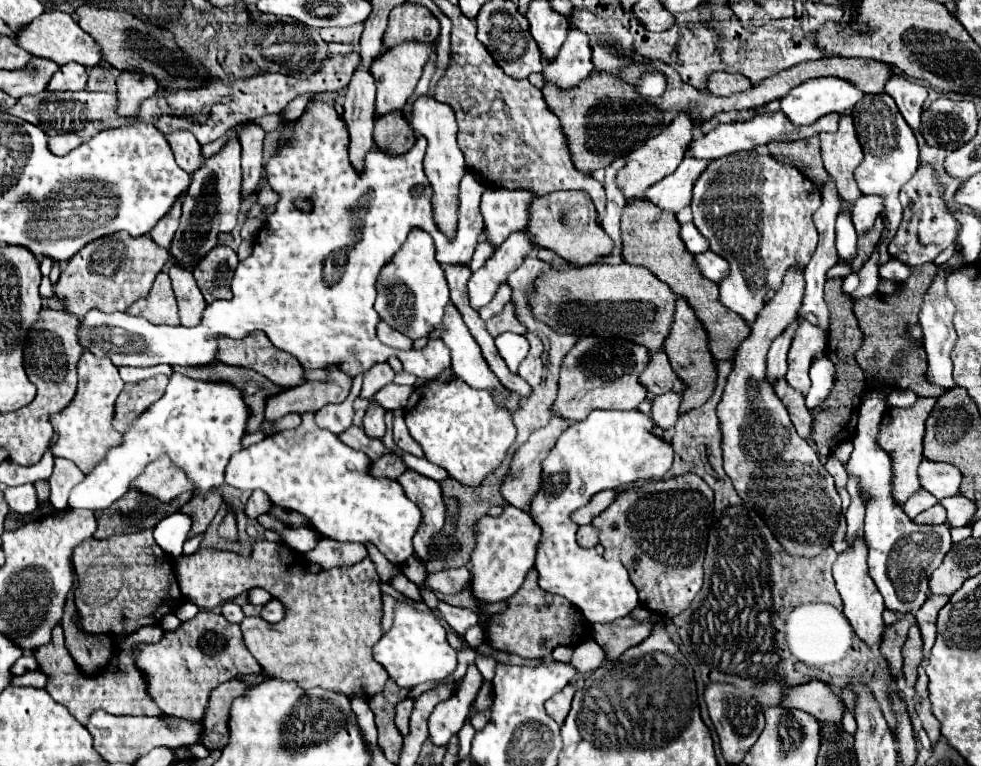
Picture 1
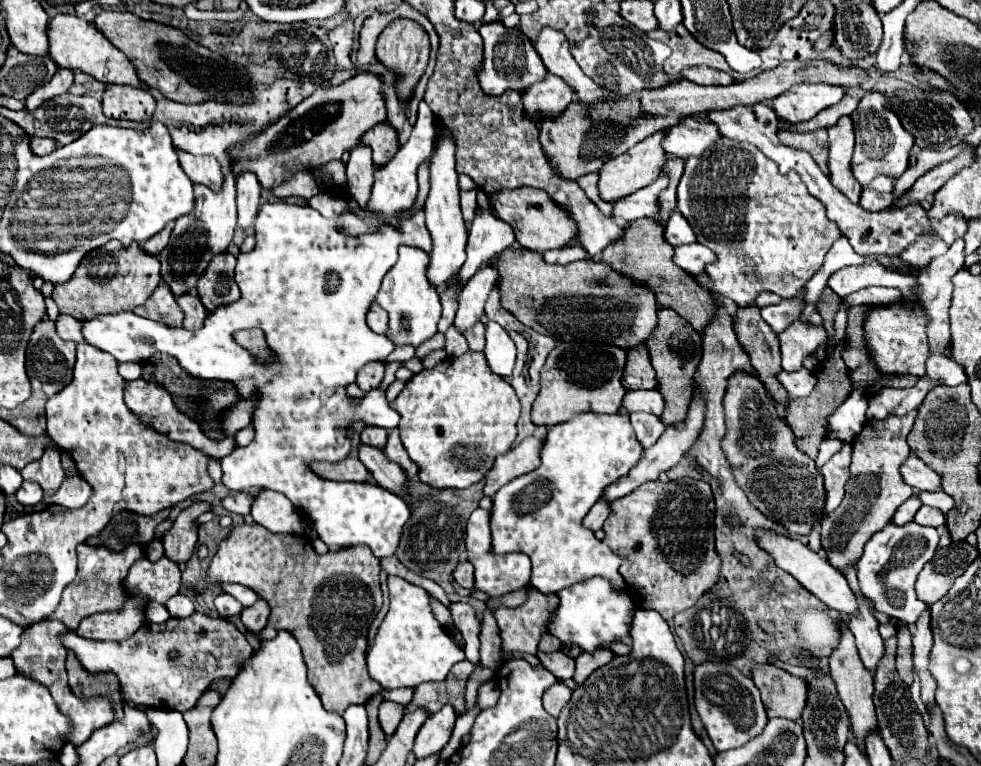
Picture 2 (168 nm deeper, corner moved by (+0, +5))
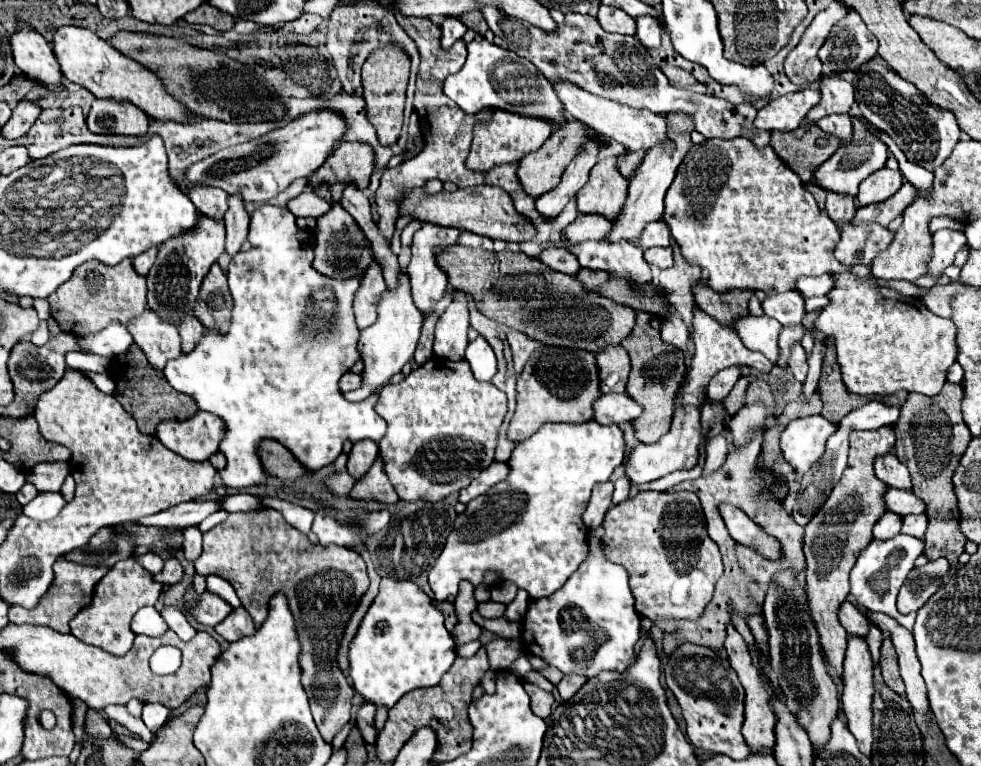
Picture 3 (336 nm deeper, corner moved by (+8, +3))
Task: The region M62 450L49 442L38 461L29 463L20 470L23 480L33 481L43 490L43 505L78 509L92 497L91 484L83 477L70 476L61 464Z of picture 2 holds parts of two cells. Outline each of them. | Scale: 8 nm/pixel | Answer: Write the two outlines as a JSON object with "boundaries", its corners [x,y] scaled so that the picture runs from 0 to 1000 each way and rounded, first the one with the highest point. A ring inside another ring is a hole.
{"boundaries":[[[[50,577],[39,602],[30,604],[20,614],[23,627],[41,633],[45,650],[57,646],[57,641],[67,625],[68,617],[62,606],[62,594],[63,587]]],[[[68,620],[63,633],[57,641],[57,646],[52,650],[44,650],[44,659],[55,658],[57,661],[80,664],[89,657],[94,649],[93,632],[89,631],[85,623]]]]}

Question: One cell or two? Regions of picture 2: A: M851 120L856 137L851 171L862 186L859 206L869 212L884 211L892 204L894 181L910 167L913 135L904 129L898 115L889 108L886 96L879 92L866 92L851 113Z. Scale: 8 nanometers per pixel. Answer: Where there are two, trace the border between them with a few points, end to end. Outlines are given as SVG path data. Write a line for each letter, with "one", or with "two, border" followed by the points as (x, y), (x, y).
A: two, border (893, 182), (886, 175), (879, 174), (862, 186)

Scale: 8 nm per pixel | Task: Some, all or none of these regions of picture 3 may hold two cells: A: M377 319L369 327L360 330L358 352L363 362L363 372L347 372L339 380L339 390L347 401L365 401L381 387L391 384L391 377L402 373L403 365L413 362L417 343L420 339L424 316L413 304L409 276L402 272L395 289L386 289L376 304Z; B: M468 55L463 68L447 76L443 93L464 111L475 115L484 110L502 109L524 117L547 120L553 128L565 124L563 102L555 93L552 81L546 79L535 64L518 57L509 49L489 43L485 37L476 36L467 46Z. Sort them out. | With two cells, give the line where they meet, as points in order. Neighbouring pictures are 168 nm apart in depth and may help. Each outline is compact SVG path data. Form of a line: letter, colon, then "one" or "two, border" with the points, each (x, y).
A: two, border (360, 374), (361, 380), (358, 387), (343, 393)
B: one

